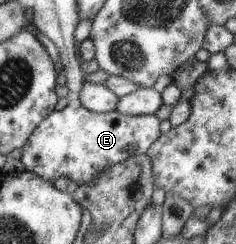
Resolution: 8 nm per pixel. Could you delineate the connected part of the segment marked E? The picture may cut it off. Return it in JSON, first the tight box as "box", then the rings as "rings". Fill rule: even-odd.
{"box":[21,96,162,185],"rings":[[[71,96],[66,108],[52,111],[32,131],[21,147],[21,161],[26,170],[46,181],[54,182],[64,177],[78,185],[90,185],[104,169],[110,169],[132,154],[146,154],[162,133],[160,122],[156,115],[124,115],[117,110],[94,113],[86,109],[76,96]]]}

